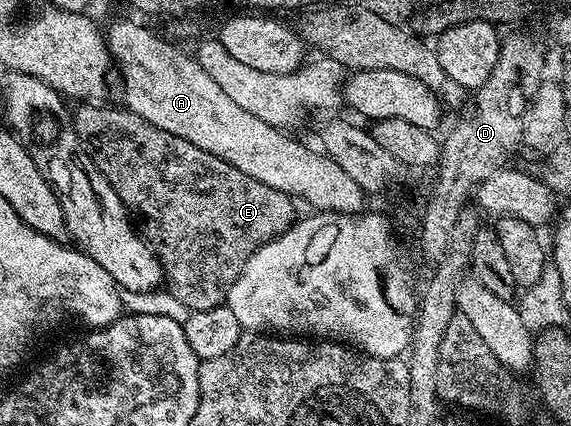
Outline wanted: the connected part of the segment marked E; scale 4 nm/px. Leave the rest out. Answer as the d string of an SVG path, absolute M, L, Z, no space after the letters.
M103 102L80 103L76 107L79 109L74 109L73 112L75 133L83 143L83 151L97 166L97 170L101 170L101 174L105 174L109 186L113 186L113 190L117 192L117 198L121 198L121 202L127 208L128 213L137 220L139 216L140 221L138 220L138 223L141 225L141 235L150 244L155 255L159 257L159 264L163 268L166 291L171 292L172 296L177 298L177 302L188 313L213 310L217 306L226 304L229 290L233 286L235 279L241 274L245 262L249 262L249 258L258 248L265 246L271 240L275 240L281 234L285 234L291 228L291 225L295 223L297 219L297 213L295 213L296 201L292 197L285 195L281 190L273 190L273 186L265 186L265 182L257 182L257 178L249 178L249 174L237 170L237 166L233 166L221 158L193 146L193 142L185 142L185 138L177 138L177 134L169 134L165 130L145 122L137 114L128 112L126 108L122 106L106 108L105 105L106 103Z

